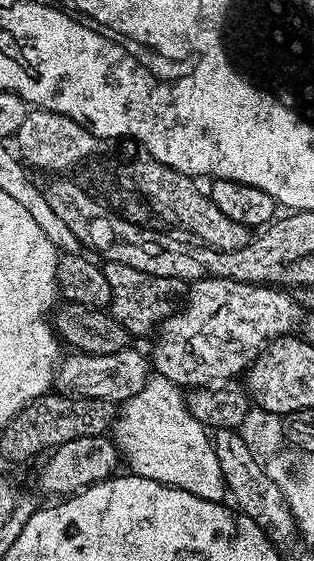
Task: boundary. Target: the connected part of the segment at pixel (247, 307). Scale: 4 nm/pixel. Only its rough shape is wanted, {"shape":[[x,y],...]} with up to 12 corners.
{"shape":[[202,276],[158,323],[152,371],[209,386],[294,331],[294,297]]}

